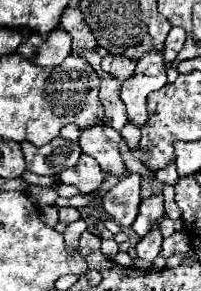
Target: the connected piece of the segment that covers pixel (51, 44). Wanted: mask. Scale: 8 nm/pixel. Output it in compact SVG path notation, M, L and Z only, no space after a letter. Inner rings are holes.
M54 28L48 36L32 34L18 50L38 66L58 66L70 54L70 38L66 30Z

